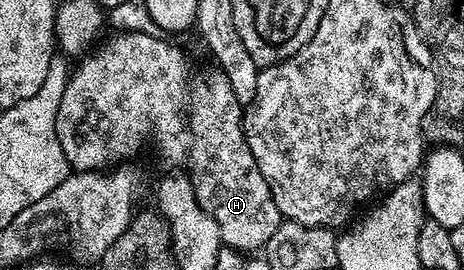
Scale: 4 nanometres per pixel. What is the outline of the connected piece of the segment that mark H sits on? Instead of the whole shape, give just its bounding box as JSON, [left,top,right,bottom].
[75,29,284,253]

